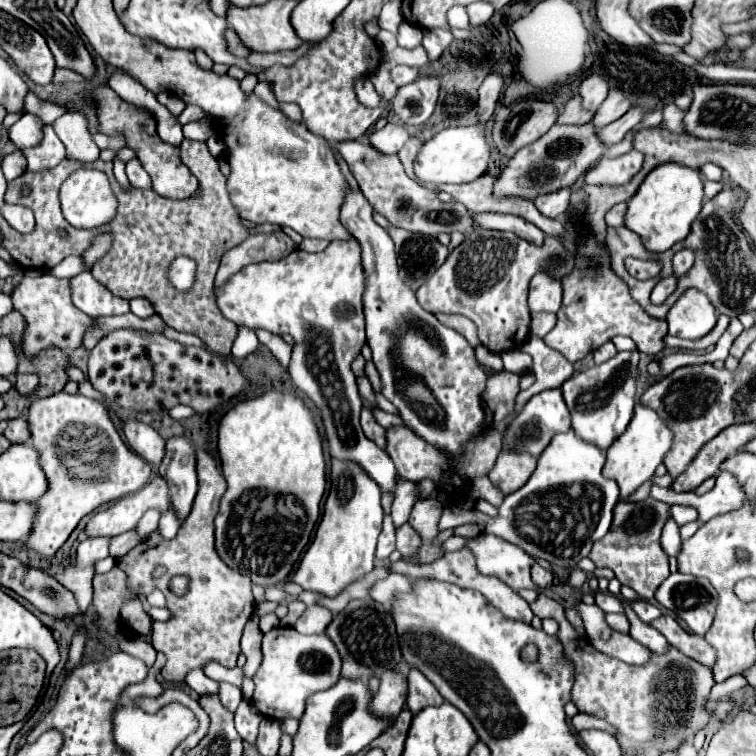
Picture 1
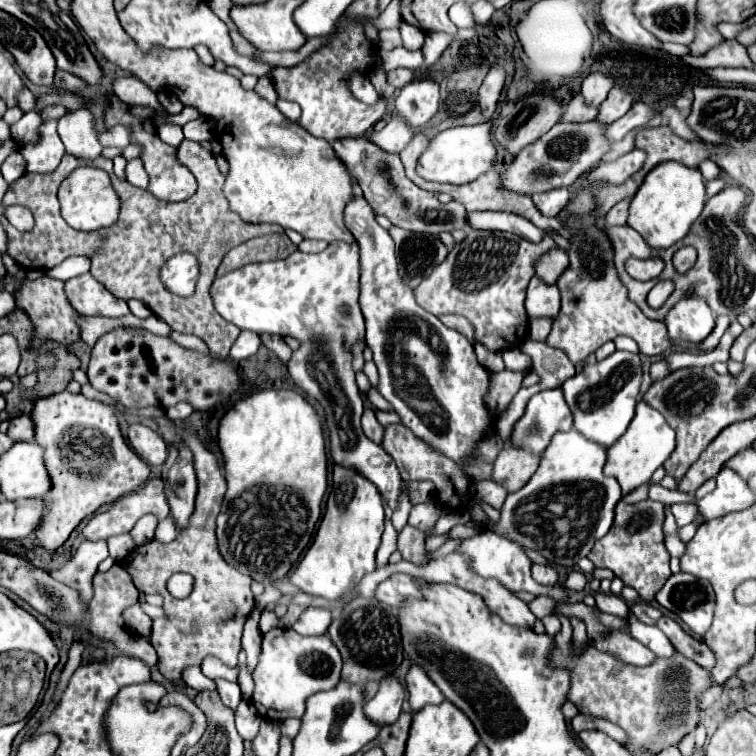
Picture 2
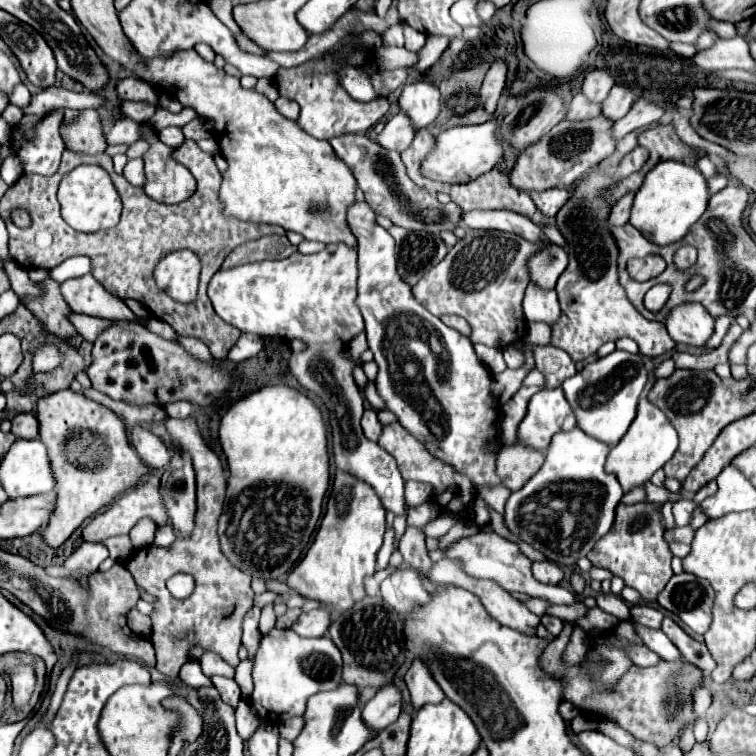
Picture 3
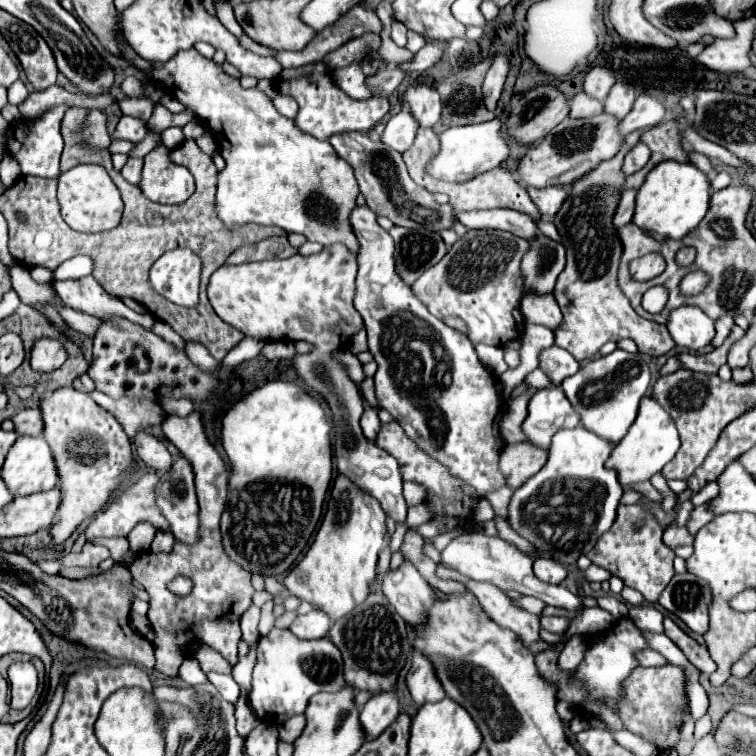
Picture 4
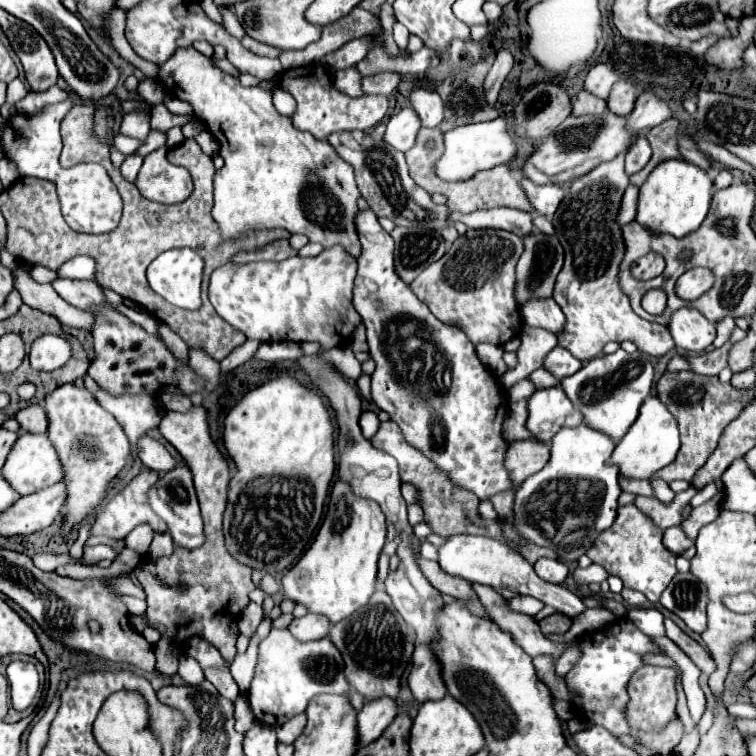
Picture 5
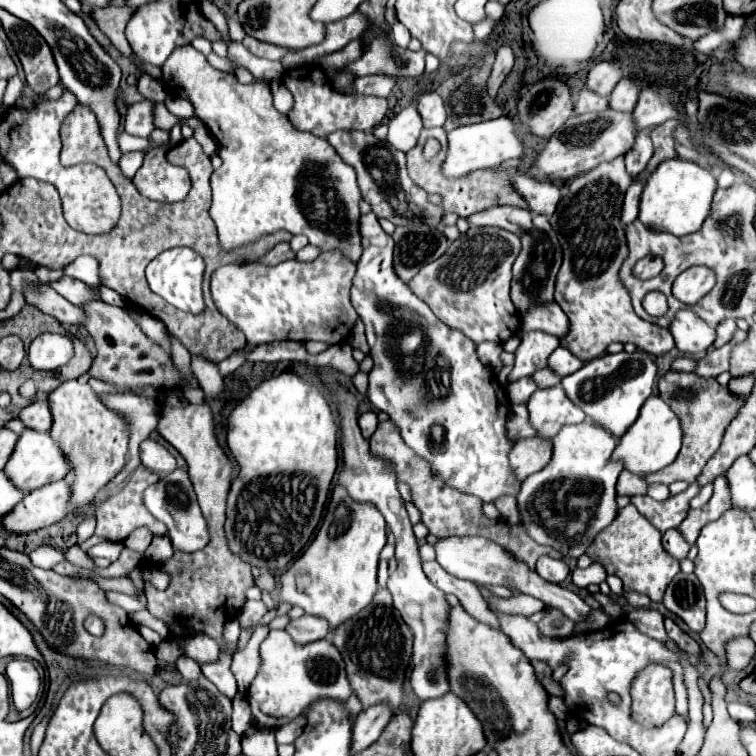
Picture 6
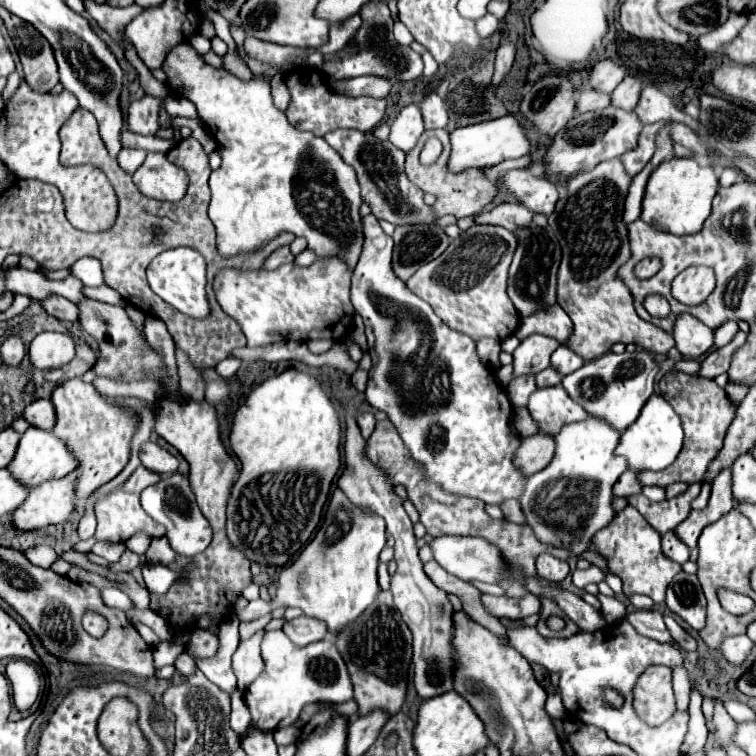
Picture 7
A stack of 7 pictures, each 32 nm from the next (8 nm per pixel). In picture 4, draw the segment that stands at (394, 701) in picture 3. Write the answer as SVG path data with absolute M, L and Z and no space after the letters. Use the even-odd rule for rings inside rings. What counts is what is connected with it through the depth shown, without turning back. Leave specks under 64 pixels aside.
M384 692L384 696L370 698L360 712L360 724L366 740L374 740L376 736L380 736L384 728L388 728L392 720L396 720L398 712L398 696L392 696L392 692Z

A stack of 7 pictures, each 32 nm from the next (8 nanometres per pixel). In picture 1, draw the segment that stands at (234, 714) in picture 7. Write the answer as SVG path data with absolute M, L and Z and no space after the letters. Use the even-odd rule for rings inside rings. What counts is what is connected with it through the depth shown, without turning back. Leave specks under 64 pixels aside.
M242 700L236 710L236 730L242 736L242 740L254 744L260 720L262 720L260 712L256 712L256 708L252 708L252 704L248 704L248 700Z

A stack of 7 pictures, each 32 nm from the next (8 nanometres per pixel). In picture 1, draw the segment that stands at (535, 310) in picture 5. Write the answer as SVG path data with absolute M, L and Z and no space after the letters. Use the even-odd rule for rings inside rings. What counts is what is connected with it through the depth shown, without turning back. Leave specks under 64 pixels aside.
M546 276L532 278L530 292L528 292L530 314L536 314L536 312L556 314L560 310L560 300L562 300L562 288L558 280L548 280Z

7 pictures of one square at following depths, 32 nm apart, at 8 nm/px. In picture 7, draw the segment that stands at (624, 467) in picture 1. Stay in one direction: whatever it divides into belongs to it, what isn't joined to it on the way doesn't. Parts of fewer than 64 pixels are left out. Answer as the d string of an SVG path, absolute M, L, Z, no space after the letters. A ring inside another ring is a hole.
M652 394L648 404L644 404L642 414L622 434L620 444L616 448L616 454L626 456L628 458L628 468L634 470L634 472L662 470L676 460L678 452L682 450L682 438L684 438L684 430L682 430L680 416L674 412L674 408L670 406L670 402L664 396Z

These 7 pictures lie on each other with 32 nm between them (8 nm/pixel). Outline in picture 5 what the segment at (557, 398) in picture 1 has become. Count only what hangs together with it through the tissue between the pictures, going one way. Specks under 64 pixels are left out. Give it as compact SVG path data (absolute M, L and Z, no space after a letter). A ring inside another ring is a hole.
M560 386L536 390L528 400L528 412L528 430L532 432L532 438L546 444L560 428L574 426L584 420Z

